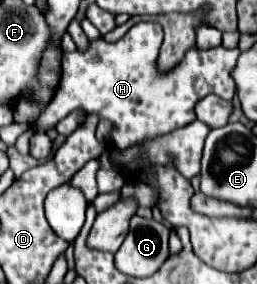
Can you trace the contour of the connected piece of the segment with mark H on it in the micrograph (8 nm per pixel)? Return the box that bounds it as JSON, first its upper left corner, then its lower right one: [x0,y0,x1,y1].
[33,22,241,152]

